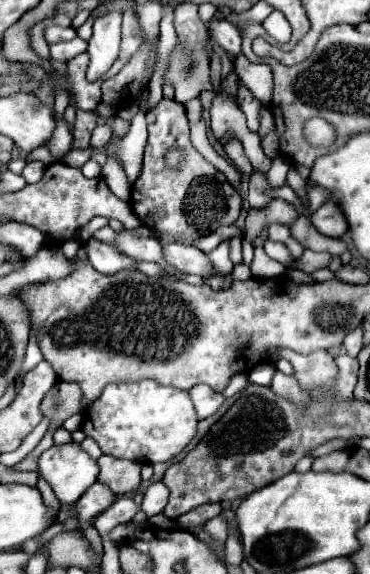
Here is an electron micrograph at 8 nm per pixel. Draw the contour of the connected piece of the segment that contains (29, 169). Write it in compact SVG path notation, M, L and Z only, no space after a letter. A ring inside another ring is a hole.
M29 162L29 164L25 166L25 170L23 170L23 178L25 178L29 184L33 184L33 182L37 182L37 180L43 176L43 172L45 172L45 164L43 164L43 162Z

